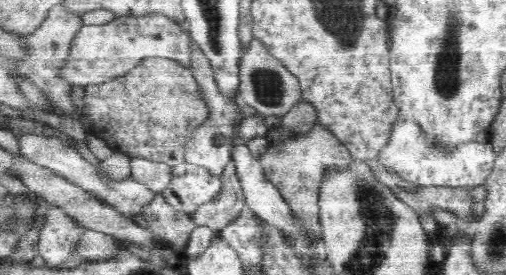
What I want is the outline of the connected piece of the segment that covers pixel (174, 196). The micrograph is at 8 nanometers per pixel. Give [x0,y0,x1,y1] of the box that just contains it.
[161,160,223,214]

